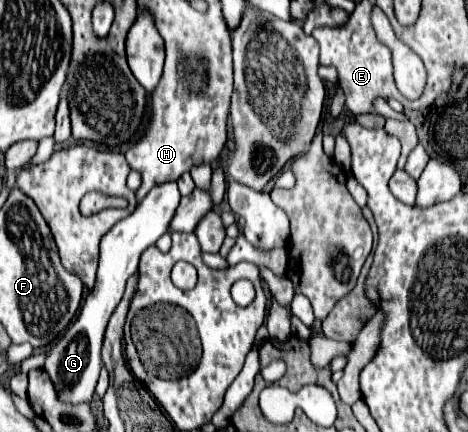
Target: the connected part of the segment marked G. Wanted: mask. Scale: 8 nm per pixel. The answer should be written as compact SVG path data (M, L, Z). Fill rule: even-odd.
M164 183L152 189L144 201L122 221L118 221L100 241L100 261L98 261L98 275L96 275L96 285L88 293L78 319L66 329L62 339L46 351L46 363L44 371L50 375L58 399L64 403L90 403L98 375L102 369L102 357L100 357L100 347L104 339L104 331L108 325L108 319L116 305L120 303L120 297L124 295L126 281L132 273L138 271L138 261L140 255L146 247L154 245L160 235L168 231L168 221L172 221L172 213L176 213L176 205L180 203L180 193L178 185Z

